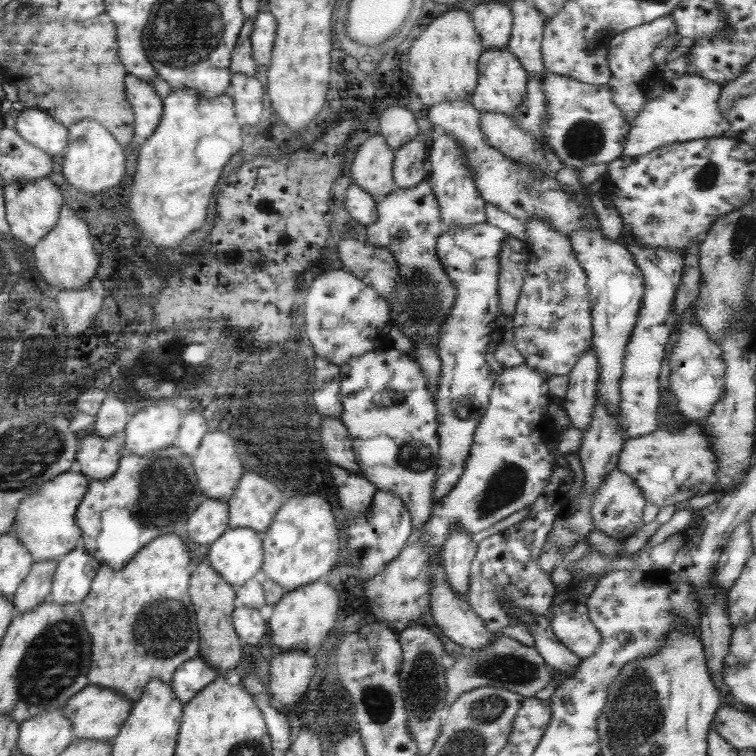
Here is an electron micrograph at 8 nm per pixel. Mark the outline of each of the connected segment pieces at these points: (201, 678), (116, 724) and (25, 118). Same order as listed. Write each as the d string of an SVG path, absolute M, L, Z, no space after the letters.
M200 656L188 660L175 671L173 682L169 685L176 698L183 705L188 704L198 692L217 678L218 674Z
M87 685L67 700L62 713L74 728L75 738L111 741L128 719L132 704L133 702L128 700L126 696L114 692L112 688Z
M24 107L17 117L14 128L26 142L34 144L51 157L64 156L68 146L68 128L40 108Z

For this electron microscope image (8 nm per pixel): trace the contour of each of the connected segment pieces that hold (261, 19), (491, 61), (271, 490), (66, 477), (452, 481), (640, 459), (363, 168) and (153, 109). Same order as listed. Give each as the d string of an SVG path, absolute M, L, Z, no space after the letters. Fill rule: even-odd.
M259 11L258 16L254 18L254 28L250 33L250 42L252 42L252 58L258 66L268 68L270 66L270 50L274 45L274 36L276 36L276 20L270 12Z
M483 49L478 59L478 84L472 93L472 105L480 111L500 111L512 118L514 107L518 107L526 97L526 83L528 72L518 61L518 57L508 49Z
M246 472L240 477L238 486L234 489L234 494L227 502L228 504L228 527L229 528L252 528L258 535L264 532L274 520L274 515L282 506L282 492L272 486L268 480L254 472Z
M62 472L26 496L18 505L12 532L16 534L18 542L30 552L33 562L59 560L74 548L84 546L82 530L76 524L76 511L87 492L88 479L80 472Z
M485 221L471 228L451 226L437 241L438 258L456 292L452 309L442 323L437 344L442 374L438 380L435 399L439 452L432 496L436 502L445 497L460 480L476 427L489 405L496 375L490 370L485 356L490 335L496 328L496 319L501 314L498 292L499 258L506 236L502 229Z
M703 420L689 421L677 429L658 428L639 438L626 438L617 466L644 491L646 502L653 502L658 507L675 505L714 491L714 480L718 480L718 457L702 423Z
M374 134L366 140L354 158L354 182L359 188L374 196L379 204L390 192L399 190L393 180L395 154L384 136Z
M132 74L125 76L125 96L135 114L135 134L147 139L158 126L163 113L163 102L151 83Z

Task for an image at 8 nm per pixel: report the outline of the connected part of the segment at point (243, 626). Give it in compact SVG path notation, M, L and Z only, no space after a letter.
M237 606L232 611L232 624L236 634L246 645L256 646L266 634L266 621L260 616L260 612L254 608Z

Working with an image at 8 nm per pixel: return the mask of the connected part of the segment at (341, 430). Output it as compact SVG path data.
M323 417L321 432L323 451L326 452L328 462L346 471L360 473L360 464L353 451L353 440L341 417Z

